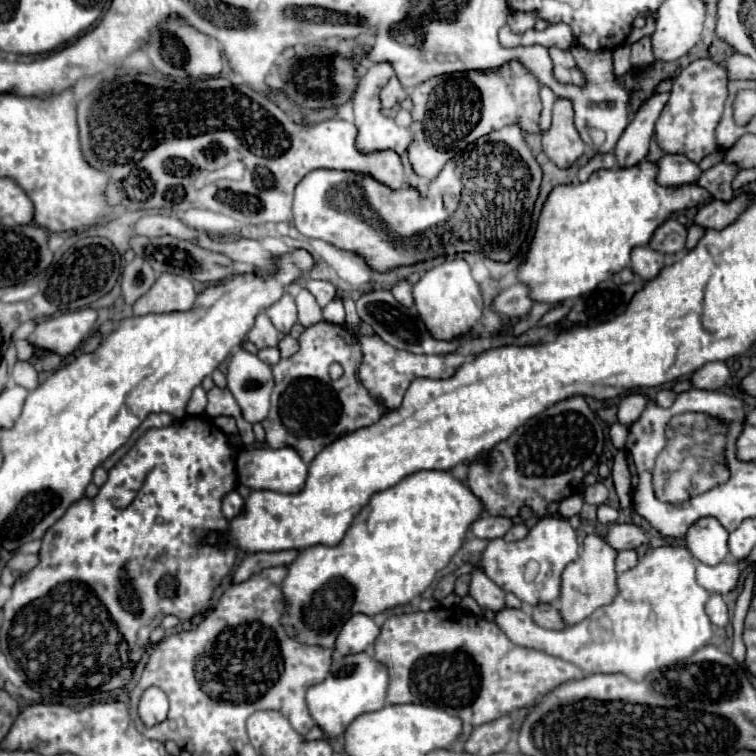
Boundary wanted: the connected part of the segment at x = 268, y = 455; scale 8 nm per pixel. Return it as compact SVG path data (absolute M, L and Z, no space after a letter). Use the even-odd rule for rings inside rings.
M254 448L242 450L236 462L238 480L246 484L250 490L274 490L282 494L298 494L302 492L308 478L308 464L294 452L294 448Z

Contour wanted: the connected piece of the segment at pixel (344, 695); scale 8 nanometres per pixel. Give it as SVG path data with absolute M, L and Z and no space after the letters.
M366 652L348 654L338 662L332 662L330 674L322 684L310 686L306 694L306 702L316 724L326 732L328 738L336 738L344 734L348 724L366 712L376 712L386 706L388 692L388 668L368 656Z

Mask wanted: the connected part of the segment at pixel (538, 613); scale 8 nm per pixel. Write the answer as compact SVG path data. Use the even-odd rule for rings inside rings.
M540 604L540 606L536 606L532 618L534 618L534 622L538 626L548 628L548 630L562 630L562 628L566 628L566 622L562 620L560 610L554 604Z

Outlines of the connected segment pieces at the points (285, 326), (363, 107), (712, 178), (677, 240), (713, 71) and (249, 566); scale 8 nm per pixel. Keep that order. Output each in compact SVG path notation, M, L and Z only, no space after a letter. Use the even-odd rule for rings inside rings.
M282 296L278 302L274 302L270 308L266 308L266 316L272 320L274 328L278 332L288 334L290 328L296 324L296 304L292 296Z
M372 64L366 70L366 74L362 76L362 80L358 82L358 90L356 90L356 96L352 100L352 104L354 104L354 124L358 128L358 136L356 136L358 152L392 150L398 156L402 156L412 142L412 132L408 128L396 126L396 122L392 118L388 118L380 112L380 90L390 80L390 76L394 76L394 70L392 70L390 64Z
M720 162L716 166L712 166L710 170L706 170L700 180L698 186L706 188L716 200L730 200L734 196L732 190L732 180L738 174L738 166L732 162Z
M674 218L666 220L652 236L650 248L662 254L678 254L686 246L686 228Z
M698 58L680 72L674 80L670 100L666 102L660 118L656 120L656 142L668 154L684 154L694 162L718 150L716 126L724 112L728 98L728 72L722 64L710 58Z
M280 550L280 552L256 552L256 554L248 554L242 560L242 564L238 566L238 570L234 572L234 582L244 582L252 574L256 574L256 572L260 572L264 568L288 566L292 560L296 560L298 554L300 554L300 550Z

